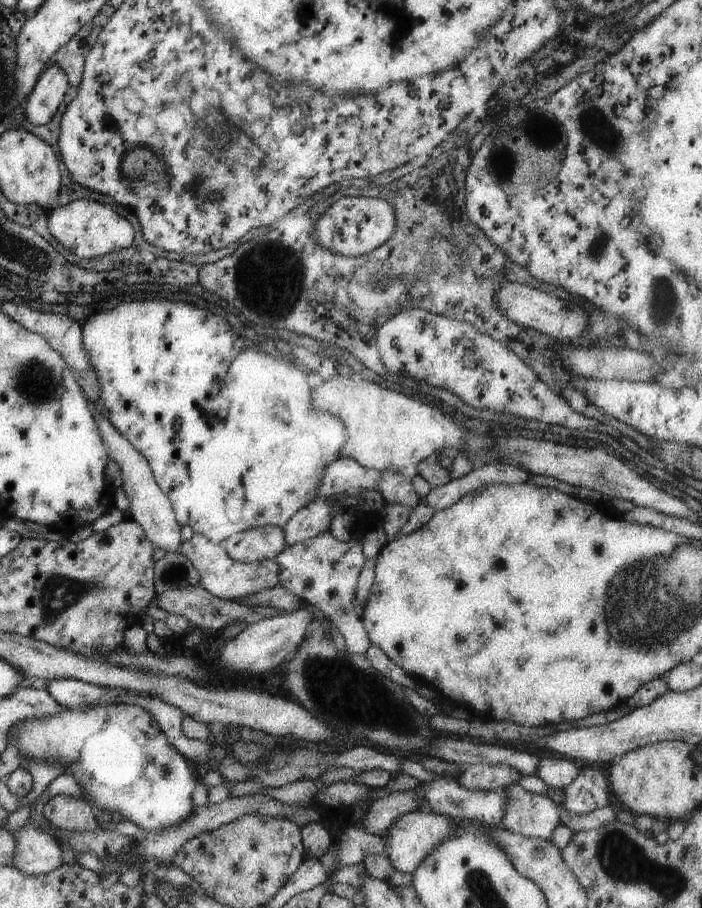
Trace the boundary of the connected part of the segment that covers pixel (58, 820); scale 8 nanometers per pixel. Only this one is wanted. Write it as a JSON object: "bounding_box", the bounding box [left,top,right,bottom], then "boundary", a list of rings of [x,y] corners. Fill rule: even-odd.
{"bounding_box":[43,794,99,831],"boundary":[[[64,794],[49,797],[43,816],[56,829],[64,831],[99,831],[97,820],[90,813],[87,802],[75,801]]]}

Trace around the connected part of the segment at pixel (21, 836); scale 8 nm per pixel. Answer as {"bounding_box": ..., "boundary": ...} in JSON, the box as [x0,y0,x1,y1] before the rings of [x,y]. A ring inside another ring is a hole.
{"bounding_box":[9,822,61,875],"boundary":[[[26,822],[12,832],[15,852],[9,866],[26,875],[45,874],[61,864],[61,850],[52,836]]]}

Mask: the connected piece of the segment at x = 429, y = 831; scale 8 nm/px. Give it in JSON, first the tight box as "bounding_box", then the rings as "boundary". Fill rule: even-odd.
{"bounding_box":[381,811,458,872],"boundary":[[[411,811],[396,817],[383,831],[381,838],[384,840],[384,863],[390,863],[394,870],[399,872],[413,872],[418,867],[419,861],[431,852],[458,825],[457,820],[431,812]]]}

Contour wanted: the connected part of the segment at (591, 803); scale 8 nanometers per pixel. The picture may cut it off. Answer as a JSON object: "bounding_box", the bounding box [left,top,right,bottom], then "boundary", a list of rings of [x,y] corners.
{"bounding_box":[562,767,609,814],"boundary":[[[585,767],[564,789],[562,808],[573,814],[587,814],[609,802],[609,783],[597,767]]]}

